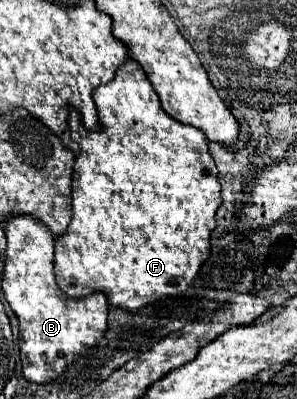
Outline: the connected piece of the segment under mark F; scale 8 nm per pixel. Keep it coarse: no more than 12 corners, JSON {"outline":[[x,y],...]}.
{"outline":[[127,60],[93,92],[55,274],[181,294],[221,206],[201,130]]}

